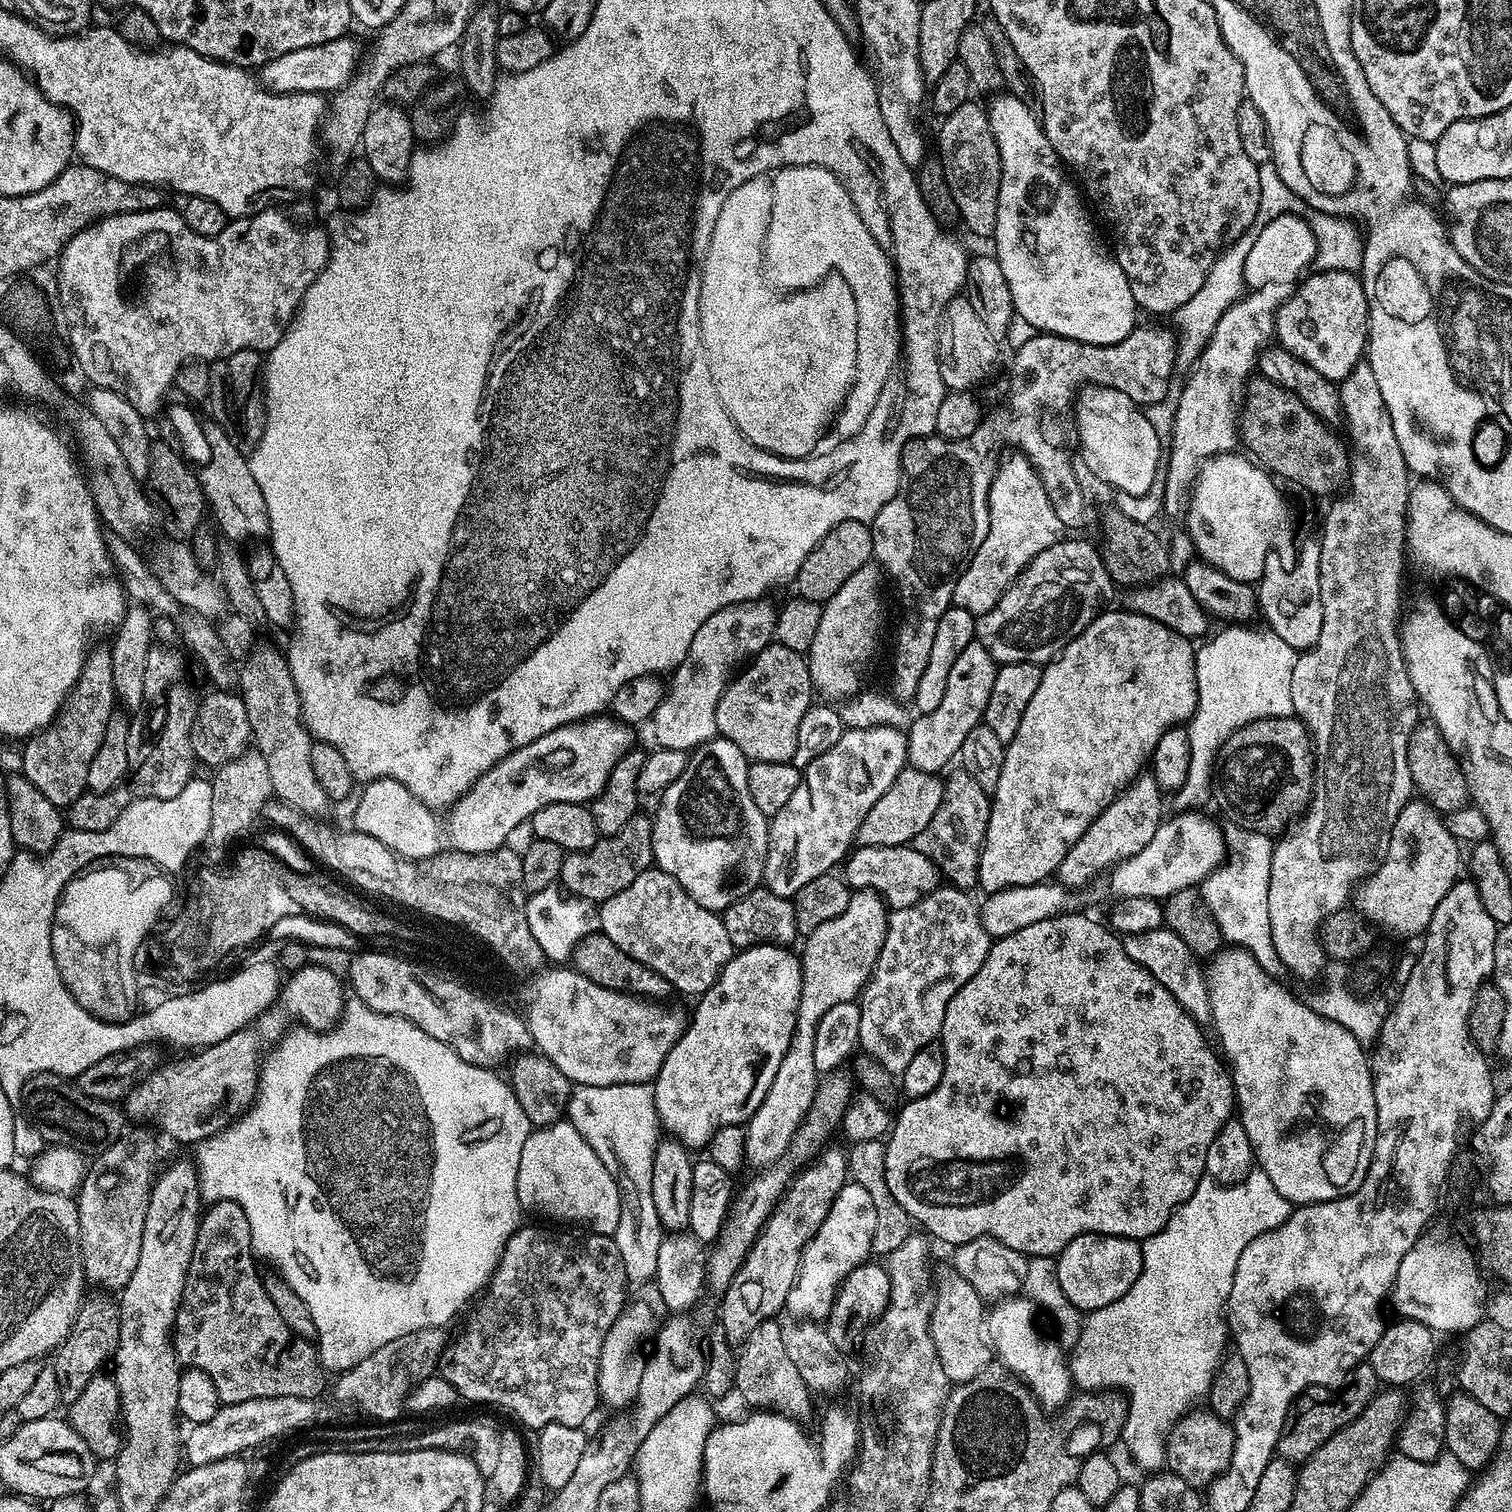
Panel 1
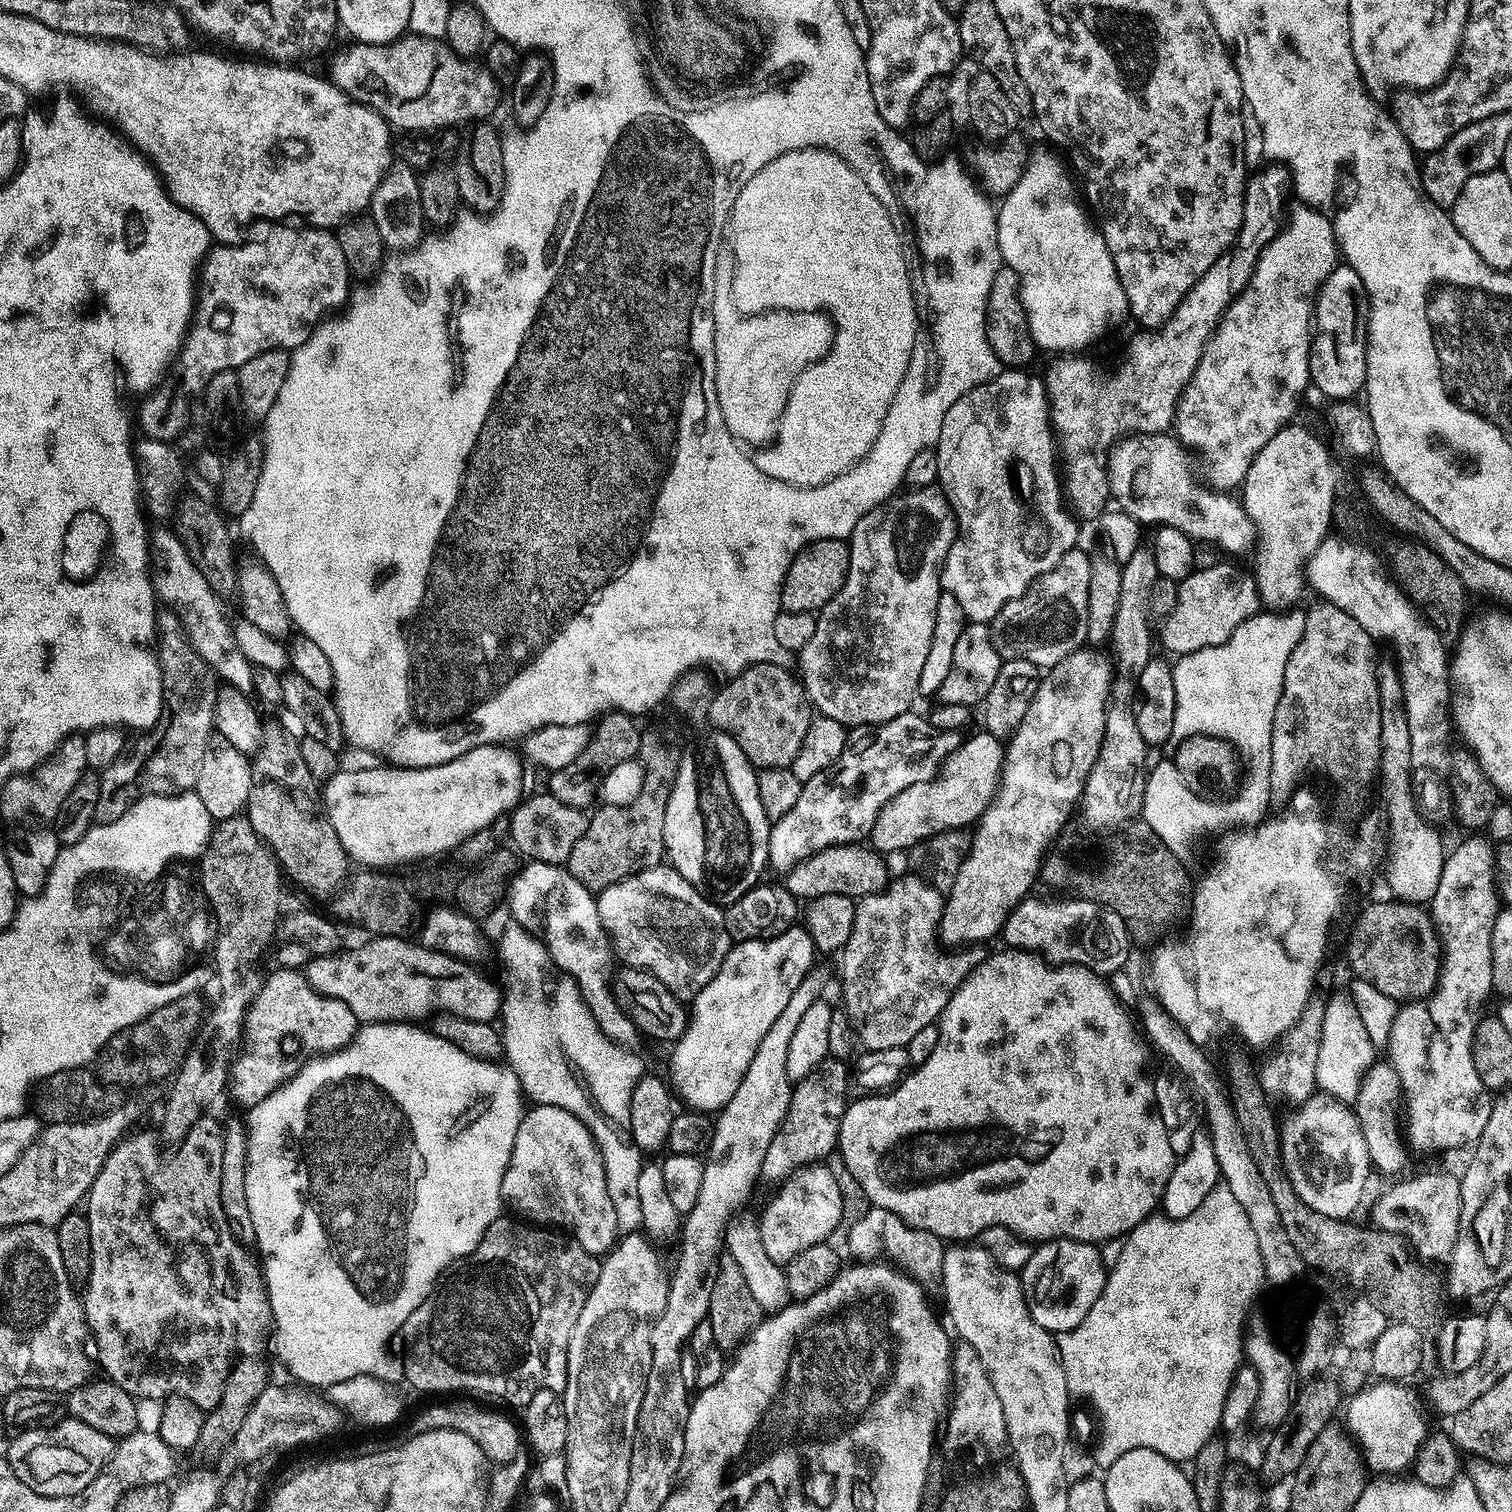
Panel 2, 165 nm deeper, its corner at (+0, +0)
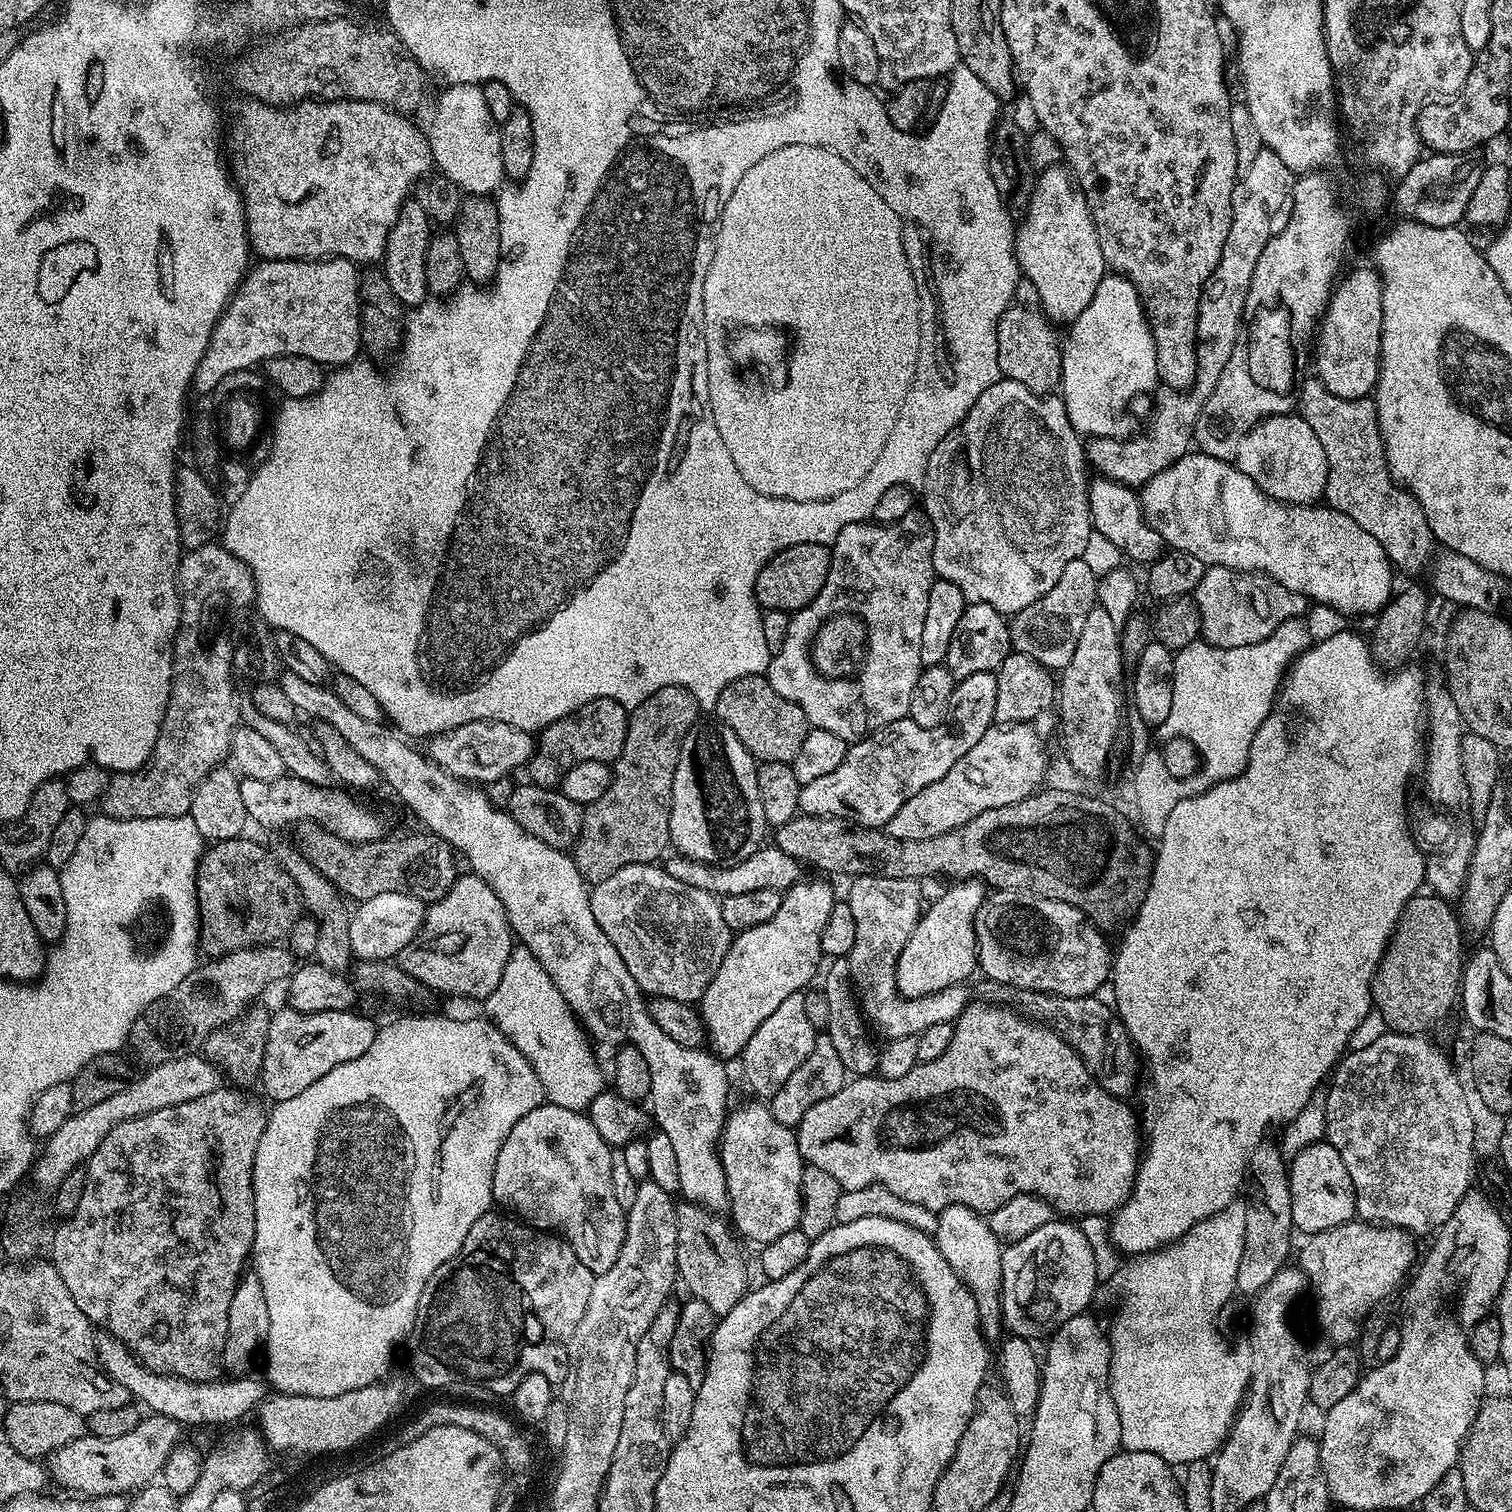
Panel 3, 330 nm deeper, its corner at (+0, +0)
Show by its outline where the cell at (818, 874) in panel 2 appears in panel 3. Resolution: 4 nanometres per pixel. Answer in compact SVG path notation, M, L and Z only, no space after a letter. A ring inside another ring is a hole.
M762 846L757 852L750 854L750 858L727 866L707 864L692 860L689 856L672 854L663 861L662 867L670 874L670 878L678 878L678 882L686 882L686 886L698 886L698 890L706 890L717 898L730 894L751 894L753 890L763 888L783 894L802 879L801 862L775 846Z

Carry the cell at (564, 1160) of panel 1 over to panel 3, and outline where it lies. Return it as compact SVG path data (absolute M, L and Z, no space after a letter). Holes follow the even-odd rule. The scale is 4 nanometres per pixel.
M542 1103L530 1110L526 1118L519 1120L510 1134L506 1134L506 1142L502 1142L502 1150L498 1150L498 1162L494 1162L493 1201L497 1205L505 1204L509 1213L515 1214L533 1228L562 1234L574 1254L582 1258L582 1263L592 1273L610 1270L626 1238L626 1209L618 1206L618 1198L614 1198L612 1158L606 1154L609 1148L591 1118L583 1111L575 1112L562 1106Z

